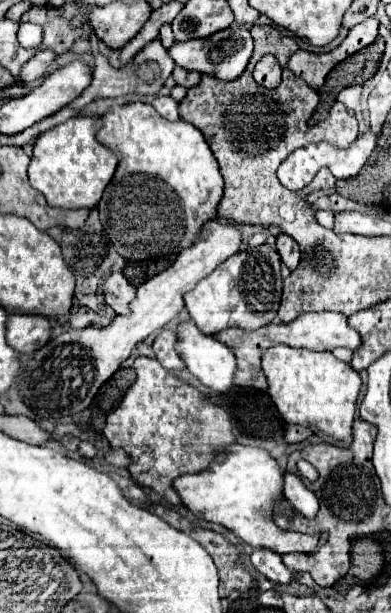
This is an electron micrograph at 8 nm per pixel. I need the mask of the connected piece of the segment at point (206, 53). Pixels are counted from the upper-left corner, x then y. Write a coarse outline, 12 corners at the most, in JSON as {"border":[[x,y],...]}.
{"border":[[248,26],[174,42],[180,68],[236,80],[252,56]]}

